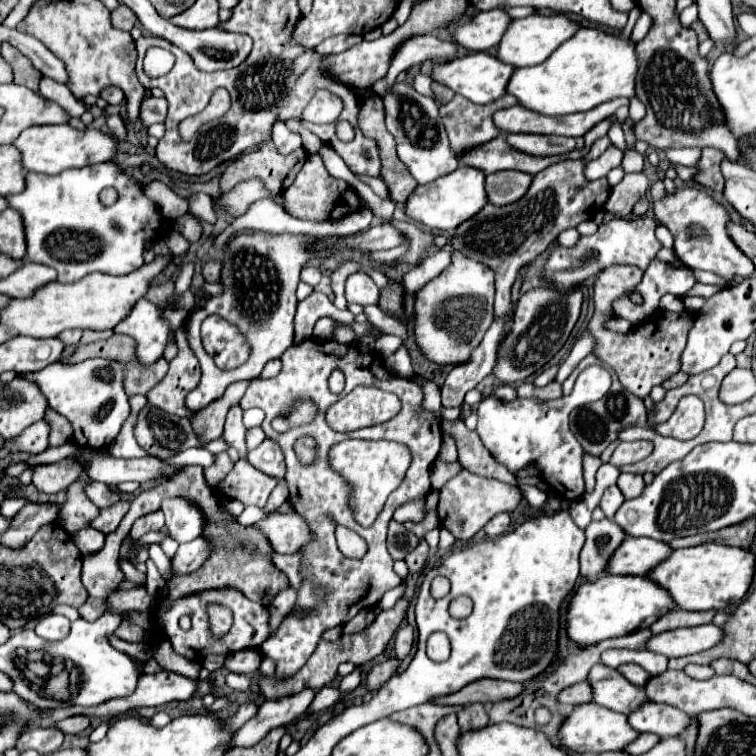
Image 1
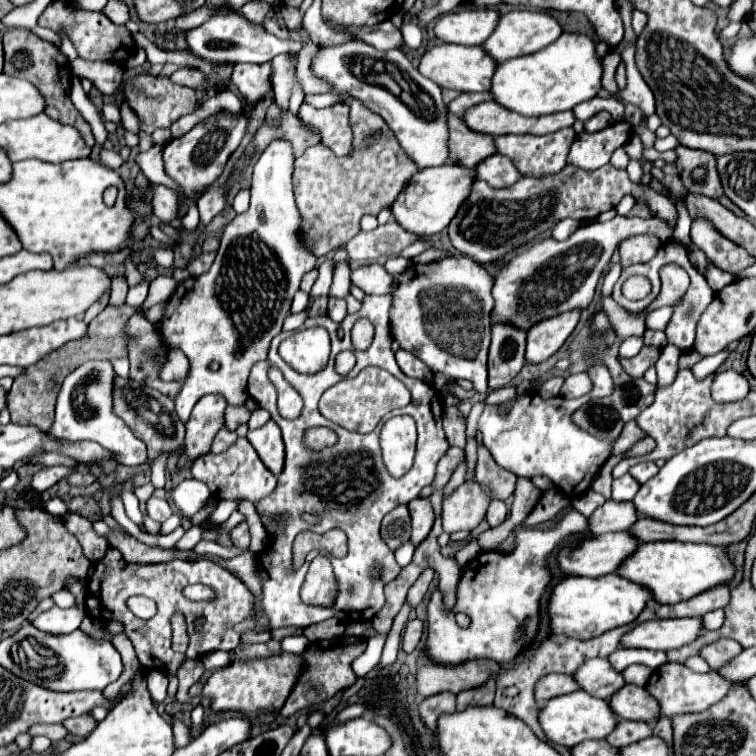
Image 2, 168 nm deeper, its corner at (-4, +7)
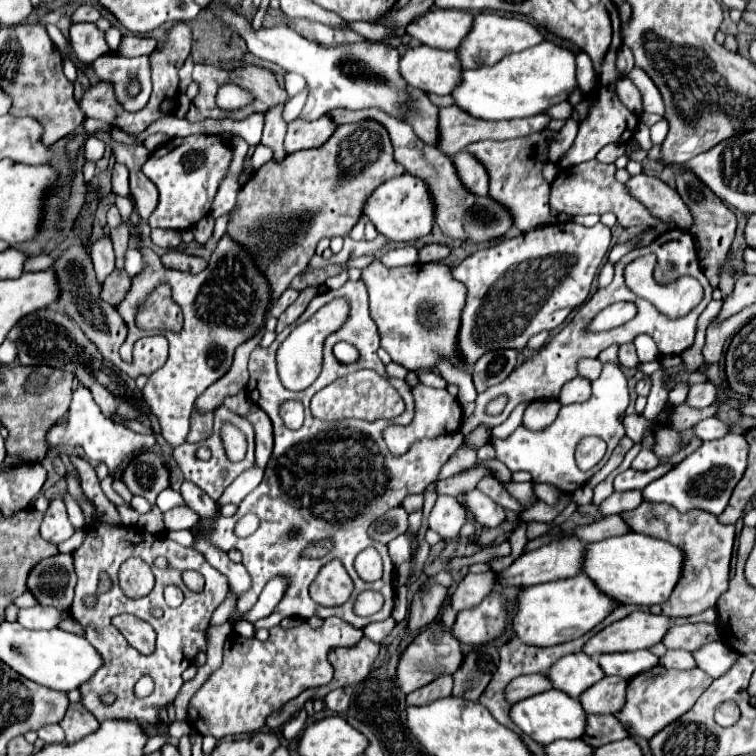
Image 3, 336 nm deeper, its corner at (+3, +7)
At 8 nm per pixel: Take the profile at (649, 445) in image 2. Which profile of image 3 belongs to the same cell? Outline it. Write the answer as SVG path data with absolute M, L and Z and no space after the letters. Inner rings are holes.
M663 427L661 431L655 431L653 437L655 437L655 445L653 445L655 455L669 457L679 451L679 433L675 429Z

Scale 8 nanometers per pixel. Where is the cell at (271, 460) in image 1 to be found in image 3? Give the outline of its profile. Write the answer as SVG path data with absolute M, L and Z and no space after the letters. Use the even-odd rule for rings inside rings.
M261 409L255 411L255 413L249 413L247 419L255 429L255 459L257 459L257 465L261 469L265 469L265 465L271 459L271 453L273 453L273 427L271 427L271 421L265 415L265 411L261 411Z

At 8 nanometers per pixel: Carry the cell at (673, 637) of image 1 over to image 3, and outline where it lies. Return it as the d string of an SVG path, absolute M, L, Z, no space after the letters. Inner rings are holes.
M633 611L621 621L599 631L585 645L587 655L603 655L617 651L651 649L667 635L671 619L665 615L653 615L649 611Z

